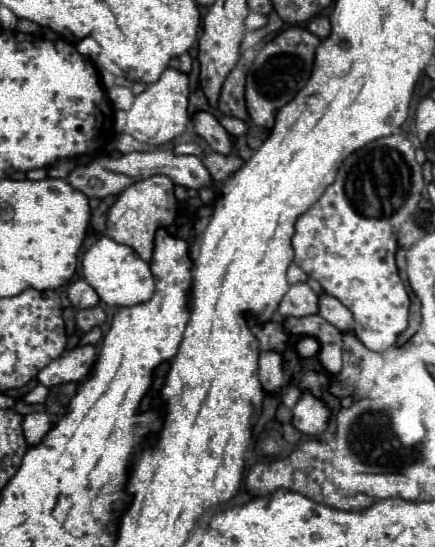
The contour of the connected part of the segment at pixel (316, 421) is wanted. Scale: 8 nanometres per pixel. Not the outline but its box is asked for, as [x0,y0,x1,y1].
[293,389,331,435]

